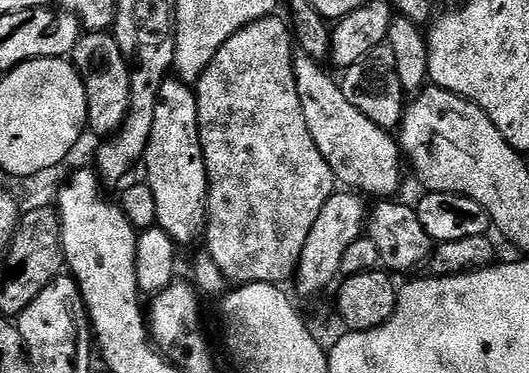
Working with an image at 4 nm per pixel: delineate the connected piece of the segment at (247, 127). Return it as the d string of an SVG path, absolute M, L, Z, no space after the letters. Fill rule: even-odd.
M279 16L262 18L225 40L197 83L197 120L207 169L206 253L221 268L228 283L273 282L294 279L305 239L325 200L336 193L337 179L322 158L309 127L294 78L293 31Z

